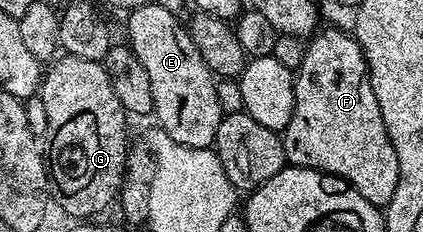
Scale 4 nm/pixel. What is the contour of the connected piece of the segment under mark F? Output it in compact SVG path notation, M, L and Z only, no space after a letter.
M334 27L327 31L322 29L306 43L306 56L296 72L294 92L296 101L292 121L288 121L282 135L287 164L340 177L375 207L385 208L386 203L392 201L392 193L396 193L396 149L392 149L388 129L384 129L384 113L380 113L380 105L376 105L376 93L372 93L370 70L362 47L349 30L337 31Z

